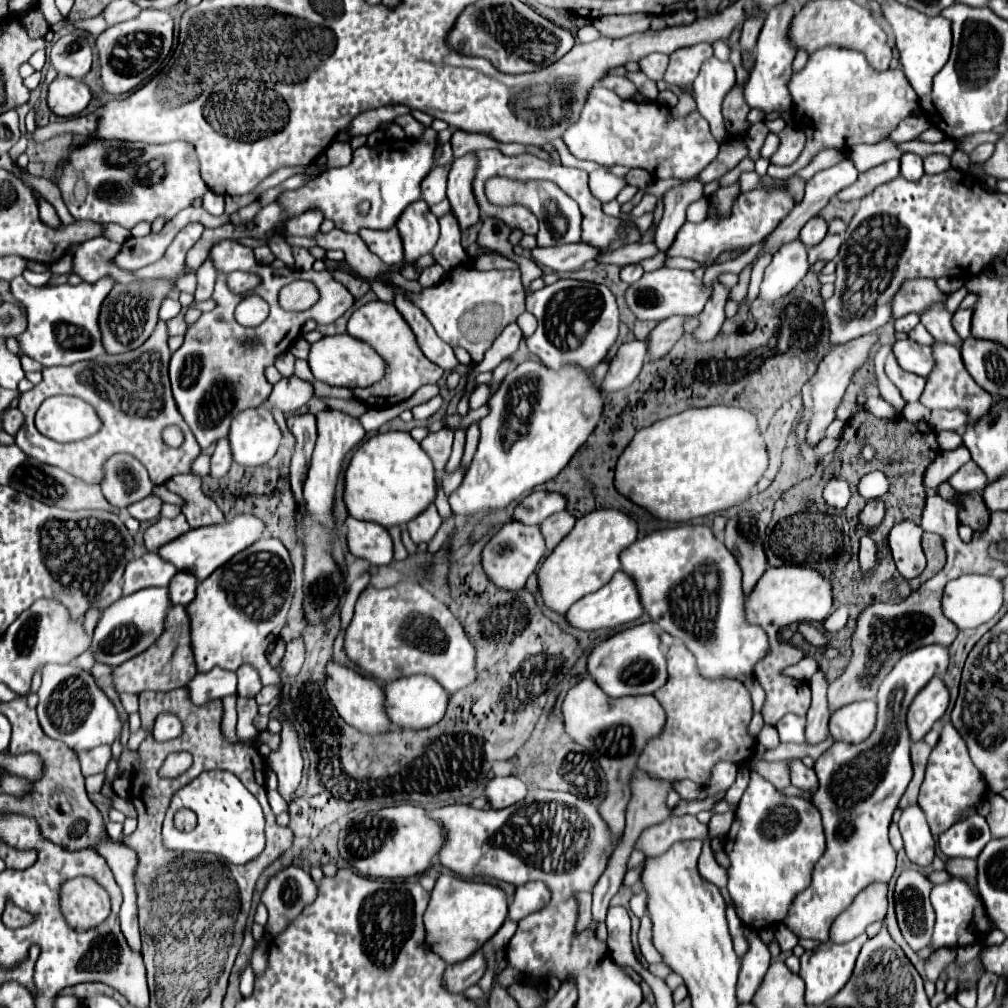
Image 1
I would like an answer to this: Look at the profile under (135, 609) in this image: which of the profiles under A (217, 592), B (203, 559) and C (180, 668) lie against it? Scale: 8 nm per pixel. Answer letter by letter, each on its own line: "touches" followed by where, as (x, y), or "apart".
A: apart
B: apart
C: touches (149, 645)

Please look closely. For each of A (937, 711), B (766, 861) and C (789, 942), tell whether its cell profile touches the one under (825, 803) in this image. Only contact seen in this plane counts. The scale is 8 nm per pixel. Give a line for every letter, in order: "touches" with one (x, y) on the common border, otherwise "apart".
A: touches (911, 703)
B: touches (815, 863)
C: touches (790, 930)

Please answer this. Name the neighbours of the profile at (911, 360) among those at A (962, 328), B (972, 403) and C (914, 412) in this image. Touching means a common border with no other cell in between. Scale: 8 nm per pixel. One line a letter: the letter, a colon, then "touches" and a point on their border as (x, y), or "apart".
A: apart
B: touches (932, 361)
C: apart

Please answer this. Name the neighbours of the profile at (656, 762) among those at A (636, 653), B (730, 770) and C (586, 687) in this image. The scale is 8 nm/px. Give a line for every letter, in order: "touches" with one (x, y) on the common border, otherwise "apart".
A: touches (667, 675)
B: touches (716, 764)
C: touches (660, 730)

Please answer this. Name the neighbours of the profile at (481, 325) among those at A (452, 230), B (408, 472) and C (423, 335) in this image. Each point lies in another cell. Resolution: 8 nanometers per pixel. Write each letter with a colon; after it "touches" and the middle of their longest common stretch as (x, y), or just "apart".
A: touches (456, 266)
B: apart
C: touches (429, 320)

